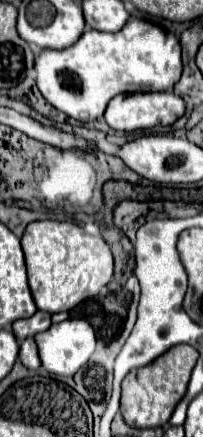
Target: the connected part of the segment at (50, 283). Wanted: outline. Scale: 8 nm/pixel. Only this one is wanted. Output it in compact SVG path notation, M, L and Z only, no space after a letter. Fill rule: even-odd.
M42 220L26 226L22 250L28 268L28 284L38 310L68 312L82 300L92 298L112 280L114 260L108 244L100 236L86 234L78 224Z

